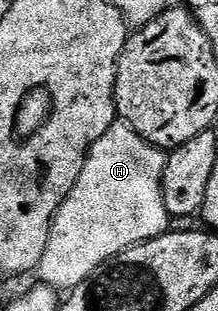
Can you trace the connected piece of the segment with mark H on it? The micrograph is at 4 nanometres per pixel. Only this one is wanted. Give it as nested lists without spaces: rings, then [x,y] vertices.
[[[119,120],[110,128],[106,128],[105,134],[90,148],[86,164],[82,164],[78,184],[74,184],[70,196],[66,196],[66,200],[54,216],[46,240],[46,252],[42,252],[42,260],[38,267],[39,281],[45,286],[52,286],[57,292],[71,292],[77,286],[85,285],[97,270],[123,250],[165,233],[169,229],[168,222],[170,223],[168,209],[162,200],[165,168],[165,151],[142,140],[142,136],[134,132],[134,128]]]

